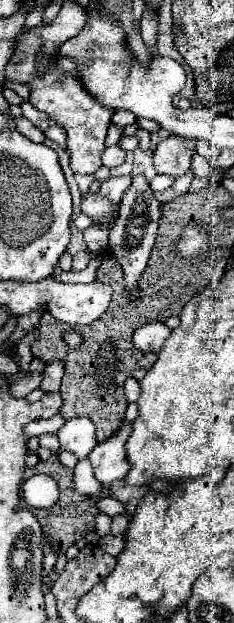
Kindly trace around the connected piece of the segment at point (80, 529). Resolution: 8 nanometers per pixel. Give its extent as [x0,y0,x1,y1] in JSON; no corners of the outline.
[23,453,97,557]

